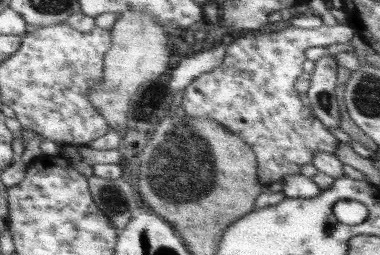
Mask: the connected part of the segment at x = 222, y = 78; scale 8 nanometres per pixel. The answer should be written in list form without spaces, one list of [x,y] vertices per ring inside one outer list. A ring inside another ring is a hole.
[[[336,24],[319,27],[293,28],[287,26],[278,32],[265,35],[248,35],[242,33],[229,39],[229,46],[220,66],[209,73],[200,75],[185,87],[182,105],[186,115],[198,118],[213,119],[233,134],[240,136],[257,157],[257,171],[260,183],[267,190],[270,184],[281,182],[288,175],[302,175],[300,166],[309,163],[312,156],[319,151],[334,153],[340,141],[316,119],[308,107],[300,100],[295,90],[297,76],[301,74],[301,66],[306,61],[305,52],[312,47],[327,47],[346,44],[354,37],[354,30],[348,24]]]

